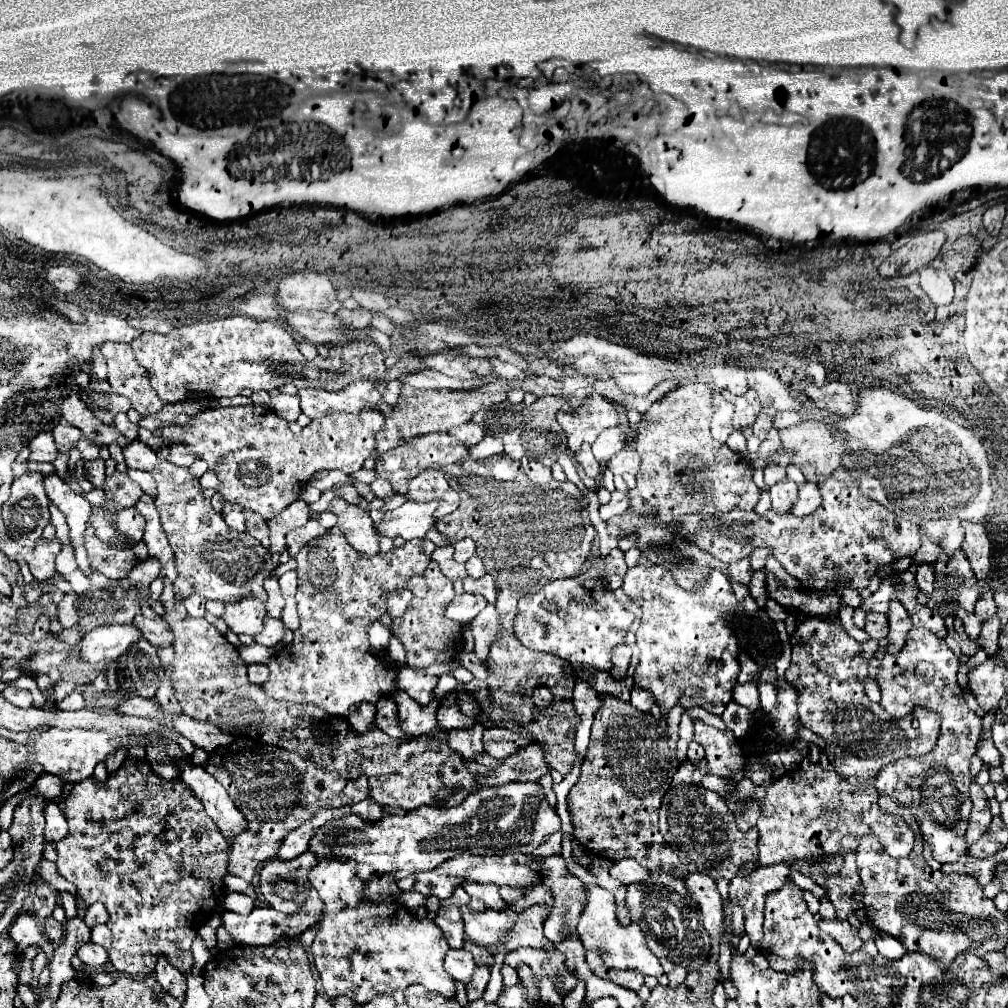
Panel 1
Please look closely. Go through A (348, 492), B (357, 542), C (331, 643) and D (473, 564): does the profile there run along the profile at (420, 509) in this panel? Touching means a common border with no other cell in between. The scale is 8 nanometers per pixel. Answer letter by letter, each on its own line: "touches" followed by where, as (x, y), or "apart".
A: apart
B: touches (375, 529)
C: touches (414, 538)
D: apart

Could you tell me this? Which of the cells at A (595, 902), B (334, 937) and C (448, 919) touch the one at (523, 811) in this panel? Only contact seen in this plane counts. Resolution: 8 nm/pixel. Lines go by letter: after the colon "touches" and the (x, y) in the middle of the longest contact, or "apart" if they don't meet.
A: apart
B: touches (339, 858)
C: apart

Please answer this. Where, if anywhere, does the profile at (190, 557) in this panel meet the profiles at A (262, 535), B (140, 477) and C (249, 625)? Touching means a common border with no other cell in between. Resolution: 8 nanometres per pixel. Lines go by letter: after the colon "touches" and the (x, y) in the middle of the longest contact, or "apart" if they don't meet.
A: touches (256, 539)
B: touches (152, 477)
C: touches (246, 596)

